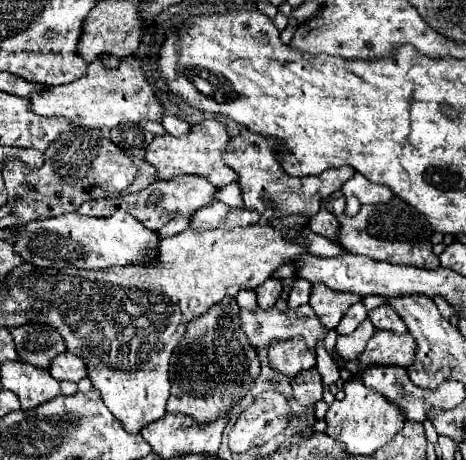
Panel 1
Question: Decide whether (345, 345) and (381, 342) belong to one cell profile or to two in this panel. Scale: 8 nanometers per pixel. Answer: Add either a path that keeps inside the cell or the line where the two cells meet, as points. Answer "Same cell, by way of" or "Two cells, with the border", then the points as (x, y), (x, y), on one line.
Two cells, with the border (355, 362), (357, 360), (357, 356), (360, 355), (360, 353), (366, 348), (368, 341), (376, 333), (378, 333), (379, 330)

